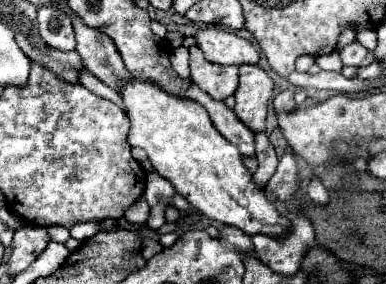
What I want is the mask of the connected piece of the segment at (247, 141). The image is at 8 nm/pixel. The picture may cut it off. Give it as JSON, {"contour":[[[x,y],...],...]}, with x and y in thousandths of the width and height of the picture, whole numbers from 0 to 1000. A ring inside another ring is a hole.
{"contour":[[[505,296],[495,303],[495,317],[484,317],[479,338],[516,359],[541,394],[541,415],[557,437],[557,451],[573,465],[578,486],[588,486],[604,514],[619,521],[630,556],[661,549],[661,514],[655,514],[661,472],[650,458],[640,458],[640,444],[630,444],[630,430],[609,408],[604,387],[593,387],[578,359],[552,352],[536,324],[516,317],[516,303],[505,303]]]}

